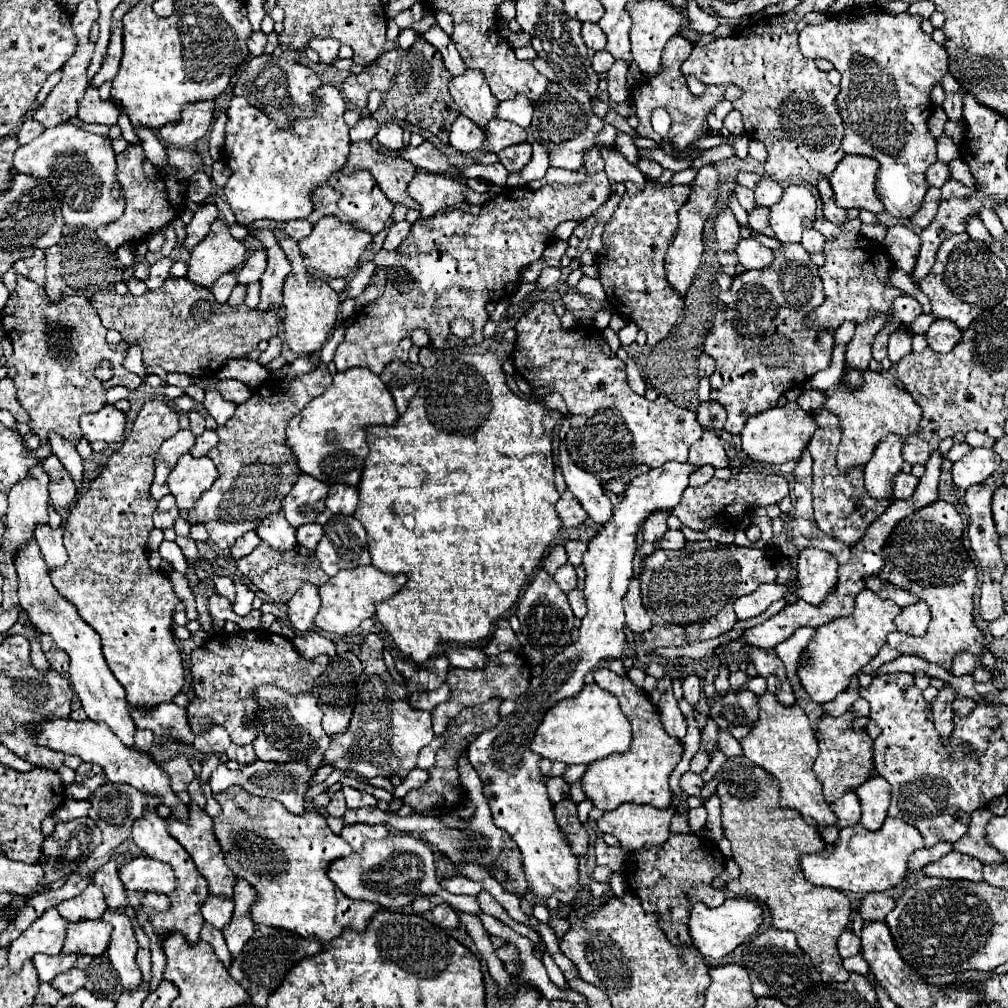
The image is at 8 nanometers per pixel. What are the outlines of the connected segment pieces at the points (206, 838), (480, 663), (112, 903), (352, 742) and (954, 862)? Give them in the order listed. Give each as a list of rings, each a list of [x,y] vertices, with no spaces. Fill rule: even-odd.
[[[190,803],[190,821],[188,823],[180,823],[176,819],[168,819],[168,831],[190,853],[190,857],[196,863],[198,871],[208,879],[210,893],[216,895],[216,897],[232,899],[236,877],[228,869],[228,865],[224,861],[224,853],[220,853],[220,843],[216,843],[216,835],[214,835],[214,821],[208,817],[208,813],[204,809],[200,809],[196,803]]]
[[[448,647],[448,661],[452,667],[464,669],[484,669],[488,655],[480,647]]]
[[[108,861],[104,867],[100,867],[94,875],[94,883],[102,889],[106,897],[108,911],[126,911],[126,895],[124,885],[118,877],[118,867],[114,861]]]
[[[368,633],[364,637],[364,643],[360,645],[360,655],[358,659],[362,661],[362,675],[360,675],[360,685],[358,685],[358,699],[354,705],[354,713],[352,713],[352,721],[350,727],[344,735],[332,735],[330,747],[324,753],[324,761],[326,763],[334,763],[336,769],[352,769],[360,775],[364,775],[366,779],[372,777],[394,777],[398,775],[400,779],[404,779],[414,767],[416,767],[416,757],[420,753],[422,747],[430,745],[434,733],[432,733],[432,723],[430,723],[430,713],[428,711],[414,711],[408,703],[408,689],[406,685],[396,683],[382,659],[382,637],[378,633]]]
[[[950,851],[936,863],[928,863],[922,869],[928,877],[942,877],[942,879],[968,879],[968,881],[982,881],[982,863],[970,855]]]

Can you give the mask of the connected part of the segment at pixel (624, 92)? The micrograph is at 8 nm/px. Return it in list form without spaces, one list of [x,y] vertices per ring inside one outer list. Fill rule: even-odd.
[[[616,61],[612,65],[612,69],[608,71],[608,93],[610,93],[610,99],[614,103],[626,101],[630,95],[626,75],[628,75],[628,63],[626,61]]]

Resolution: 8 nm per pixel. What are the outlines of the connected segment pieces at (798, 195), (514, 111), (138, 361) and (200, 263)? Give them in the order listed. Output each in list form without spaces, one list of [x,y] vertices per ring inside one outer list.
[[[790,185],[784,189],[784,195],[778,205],[770,209],[770,227],[776,233],[776,239],[782,243],[798,243],[804,229],[812,227],[812,221],[816,219],[816,199],[812,191],[806,185]]]
[[[518,95],[518,97],[514,97],[514,99],[510,99],[510,101],[502,101],[502,103],[498,105],[496,117],[498,117],[498,119],[514,121],[514,123],[518,123],[520,127],[528,127],[530,121],[532,121],[532,111],[534,111],[534,107],[532,107],[530,99],[524,97],[524,95]]]
[[[130,345],[123,366],[140,376],[143,380],[147,377],[143,366],[142,351],[139,345]]]
[[[224,219],[212,223],[210,233],[192,249],[188,279],[200,287],[210,287],[220,275],[234,271],[246,259],[244,243],[236,241]]]

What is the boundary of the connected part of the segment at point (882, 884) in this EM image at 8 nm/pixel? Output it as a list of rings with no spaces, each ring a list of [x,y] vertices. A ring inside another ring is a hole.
[[[886,817],[884,825],[874,833],[864,829],[860,823],[842,829],[838,845],[834,845],[832,849],[826,847],[822,853],[816,855],[804,855],[800,859],[800,865],[804,877],[812,885],[866,895],[866,893],[888,891],[900,885],[908,875],[908,857],[920,847],[924,847],[924,841],[916,827],[896,817]]]

